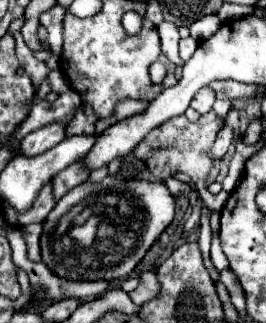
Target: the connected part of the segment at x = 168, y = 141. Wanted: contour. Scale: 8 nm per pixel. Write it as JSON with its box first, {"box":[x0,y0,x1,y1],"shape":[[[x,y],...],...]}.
{"box":[134,112,230,211],"shape":[[[208,112],[204,114],[198,122],[190,122],[186,116],[176,116],[172,120],[166,120],[164,124],[160,124],[158,128],[154,128],[134,150],[136,158],[142,160],[142,152],[146,152],[146,158],[144,158],[144,164],[146,168],[158,178],[158,180],[166,180],[166,178],[172,178],[176,176],[178,172],[182,174],[188,174],[190,180],[194,182],[194,186],[198,191],[201,199],[205,205],[216,211],[221,211],[224,208],[230,193],[223,190],[217,195],[212,195],[206,188],[206,178],[214,166],[214,160],[208,156],[208,162],[204,158],[204,154],[200,152],[206,152],[208,148],[212,148],[212,142],[216,140],[216,134],[218,130],[222,128],[224,124],[216,118],[214,112]]]}

